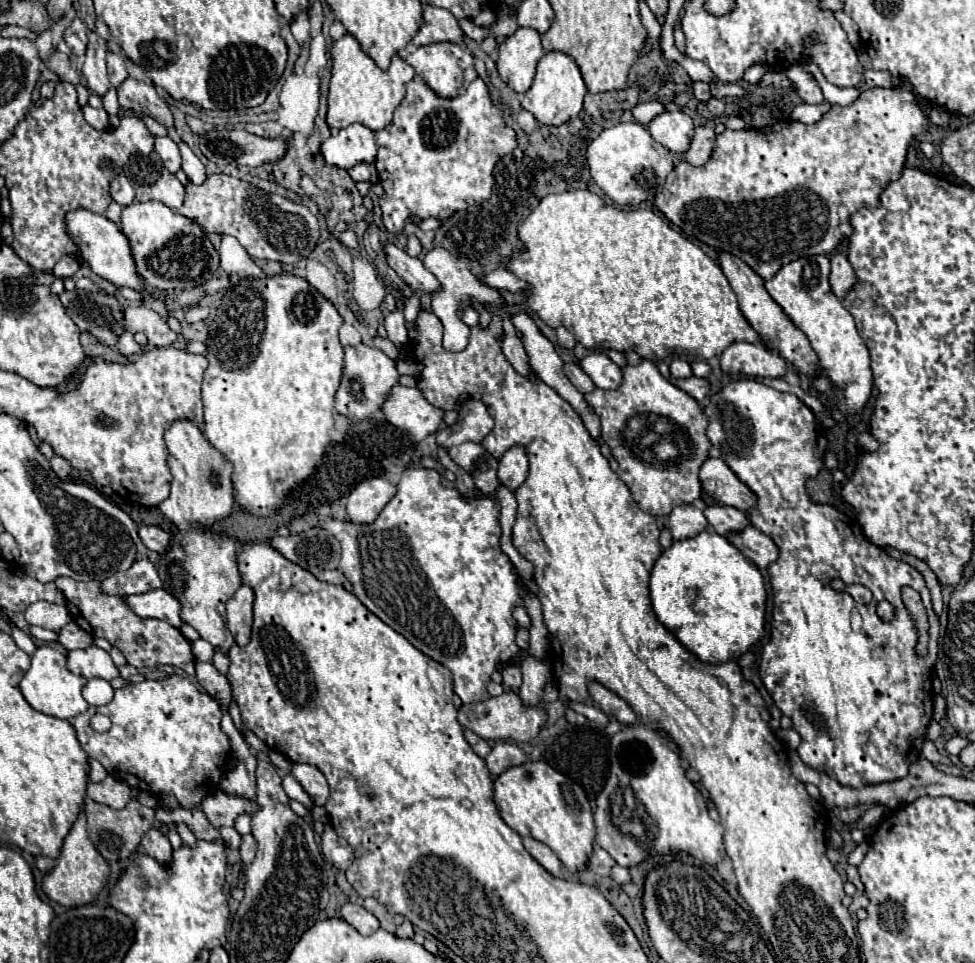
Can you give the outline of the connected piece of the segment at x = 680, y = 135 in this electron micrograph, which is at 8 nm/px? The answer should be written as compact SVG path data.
M667 110L649 122L649 134L669 152L683 154L693 136L693 120L681 110Z

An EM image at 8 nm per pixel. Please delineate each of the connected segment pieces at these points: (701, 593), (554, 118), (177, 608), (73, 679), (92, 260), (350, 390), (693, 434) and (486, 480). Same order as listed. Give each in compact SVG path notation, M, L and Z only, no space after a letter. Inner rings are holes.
M711 530L673 542L655 562L649 588L659 622L701 662L739 660L763 636L767 600L763 576L741 550Z
M547 52L537 64L533 86L521 96L521 106L545 126L561 126L581 112L585 94L587 86L581 78L577 64L563 52Z
M163 588L149 590L145 594L125 596L127 606L139 616L139 618L157 618L165 620L175 628L181 628L181 604Z
M39 646L35 650L35 654L31 656L31 668L27 670L27 674L21 680L21 692L35 710L55 716L55 718L69 720L89 708L89 704L85 702L85 698L81 694L85 684L87 684L85 678L75 676L73 672L67 670L65 654L61 654L49 646Z
M89 210L67 212L65 222L67 222L69 236L73 238L73 242L81 250L83 260L91 266L91 270L97 276L113 282L117 288L127 286L133 290L143 290L145 280L137 274L137 266L133 266L133 254L129 250L129 238L125 238L125 234L121 234L121 228L117 224L113 224L105 216L99 216L99 214L89 212Z
M365 344L347 346L345 360L343 360L343 378L335 394L335 410L351 420L371 418L375 412L381 410L381 406L391 394L391 388L397 382L399 382L399 372L397 372L395 360L391 360L385 352Z
M643 360L639 366L625 366L623 368L623 382L617 390L599 390L585 394L585 402L601 420L603 442L611 448L619 464L619 478L631 490L633 500L637 506L651 514L651 516L667 516L679 504L691 504L701 498L701 480L699 468L709 458L711 442L705 436L707 430L707 416L699 408L697 400L665 380L657 366L651 360ZM657 444L669 444L663 452L655 452Z
M463 442L449 450L453 462L457 462L465 472L471 474L475 486L483 494L493 494L499 486L497 460L475 442Z

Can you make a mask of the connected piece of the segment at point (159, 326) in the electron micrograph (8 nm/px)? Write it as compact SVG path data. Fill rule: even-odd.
M139 306L139 308L125 308L125 328L133 334L142 332L149 338L151 346L171 346L177 340L177 334L169 328L169 324L153 310Z

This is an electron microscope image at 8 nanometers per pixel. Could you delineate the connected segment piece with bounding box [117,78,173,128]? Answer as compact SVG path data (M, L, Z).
M127 78L119 88L119 106L127 110L135 110L135 114L147 114L161 122L165 128L173 126L173 114L167 102L157 94L157 90L145 82L137 82Z

